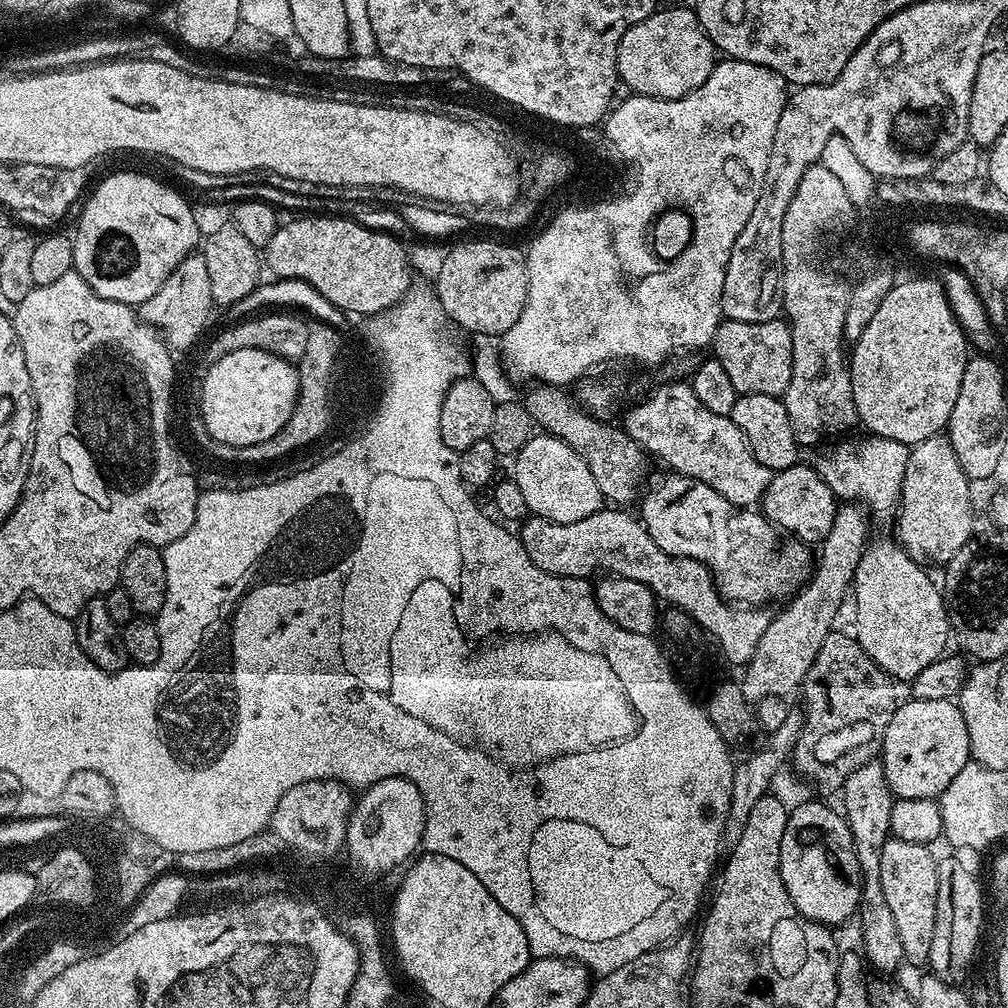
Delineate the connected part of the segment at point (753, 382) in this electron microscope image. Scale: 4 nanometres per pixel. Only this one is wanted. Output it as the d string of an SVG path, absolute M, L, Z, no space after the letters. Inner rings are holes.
M773 318L760 323L725 319L716 327L710 345L714 358L722 362L722 370L738 394L770 394L783 397L792 377L792 330L783 319Z

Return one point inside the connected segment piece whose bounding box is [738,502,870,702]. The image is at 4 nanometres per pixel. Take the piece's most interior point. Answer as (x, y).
(787, 649)

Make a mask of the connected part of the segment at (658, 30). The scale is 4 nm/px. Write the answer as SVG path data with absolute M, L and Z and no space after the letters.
M691 7L664 8L651 12L642 22L630 26L616 47L616 74L621 85L629 89L629 93L638 96L649 96L655 100L677 100L690 94L706 78L710 78L712 69L718 63L718 49L704 32L700 19Z

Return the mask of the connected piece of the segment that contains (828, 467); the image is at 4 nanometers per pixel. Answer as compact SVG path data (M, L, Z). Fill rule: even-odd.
M871 434L864 438L839 439L836 445L824 451L814 462L821 478L830 486L835 495L842 500L857 500L870 504L871 513L884 516L897 509L901 501L905 470L909 460L909 445L896 439L886 439Z

